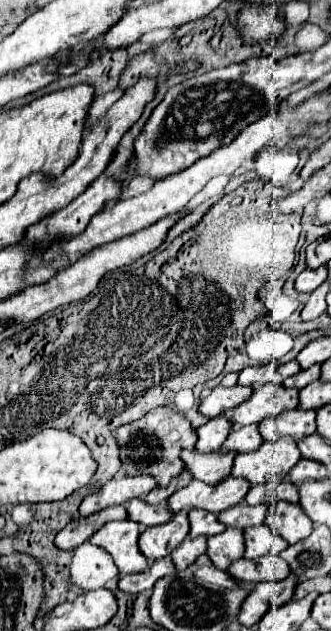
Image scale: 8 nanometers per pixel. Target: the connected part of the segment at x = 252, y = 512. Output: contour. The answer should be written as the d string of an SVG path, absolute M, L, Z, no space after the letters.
M239 503L239 505L235 505L235 509L227 509L227 511L219 513L217 521L227 527L245 531L247 527L261 525L265 515L267 515L267 505L255 505L255 509L247 509L247 505Z

